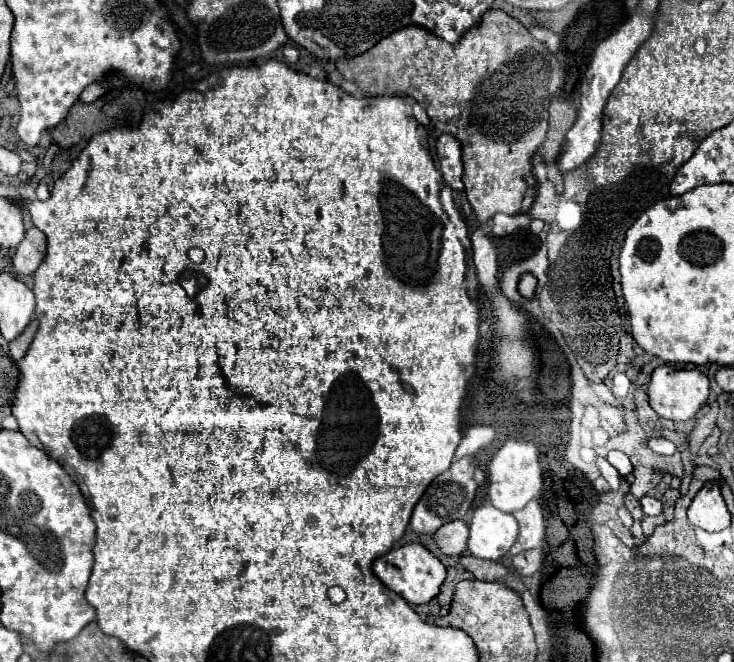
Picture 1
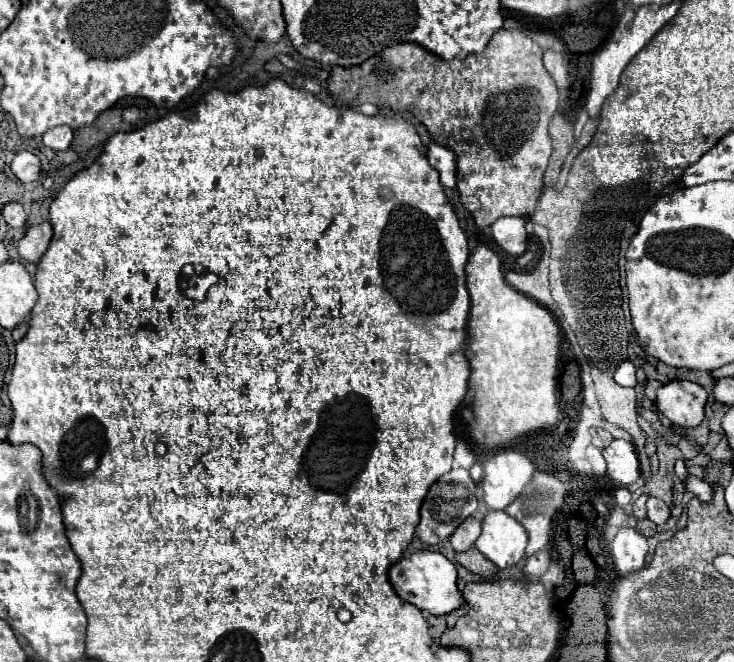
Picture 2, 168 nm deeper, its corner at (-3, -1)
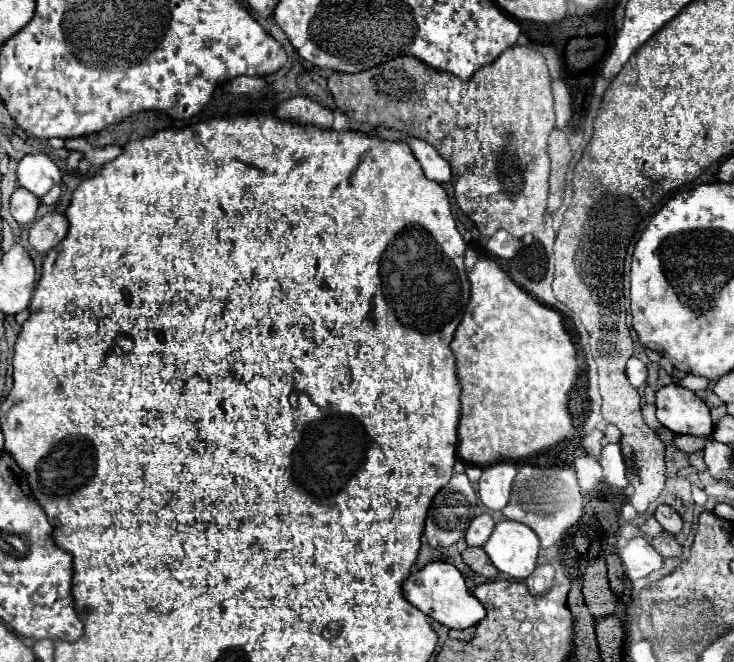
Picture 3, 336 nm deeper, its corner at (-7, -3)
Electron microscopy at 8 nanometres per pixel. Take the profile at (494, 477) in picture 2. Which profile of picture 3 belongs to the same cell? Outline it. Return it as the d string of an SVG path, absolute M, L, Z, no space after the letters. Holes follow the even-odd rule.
M496 462L484 468L478 480L478 494L488 510L502 510L508 504L516 472L518 464L514 462Z

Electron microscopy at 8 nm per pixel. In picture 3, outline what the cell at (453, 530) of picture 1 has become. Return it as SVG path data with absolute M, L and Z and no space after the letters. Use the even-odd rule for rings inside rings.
M480 514L472 520L464 540L468 546L484 546L484 542L490 538L494 530L494 520L490 518L490 514Z

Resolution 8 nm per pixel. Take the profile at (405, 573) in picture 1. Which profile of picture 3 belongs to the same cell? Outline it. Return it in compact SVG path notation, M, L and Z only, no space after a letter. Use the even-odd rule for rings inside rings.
M442 560L428 562L416 574L410 574L404 580L404 586L402 588L404 588L406 600L412 606L416 606L418 610L422 610L424 614L428 614L430 618L438 620L440 624L444 624L448 628L468 628L468 626L474 626L486 614L484 606L466 588L464 576L450 562L442 562Z

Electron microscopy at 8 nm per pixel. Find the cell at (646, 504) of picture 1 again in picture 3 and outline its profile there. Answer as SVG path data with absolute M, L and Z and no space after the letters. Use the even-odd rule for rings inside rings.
M660 504L660 506L656 508L654 516L656 516L656 520L660 522L660 526L662 526L666 532L678 534L678 532L682 530L682 518L678 516L678 512L676 512L674 508Z

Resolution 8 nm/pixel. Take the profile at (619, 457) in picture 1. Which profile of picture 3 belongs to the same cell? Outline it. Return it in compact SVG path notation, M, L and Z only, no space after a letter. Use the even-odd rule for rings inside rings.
M606 444L606 446L602 448L600 466L602 466L602 470L604 470L604 480L606 480L606 484L616 486L616 488L626 488L626 486L628 486L626 462L624 462L620 444Z

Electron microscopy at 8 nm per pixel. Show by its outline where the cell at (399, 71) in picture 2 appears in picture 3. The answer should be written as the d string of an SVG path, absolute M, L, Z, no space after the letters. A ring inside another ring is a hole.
M514 44L512 48L508 48L508 52L502 52L500 58L496 58L496 62L486 64L484 68L480 68L480 72L476 72L470 80L460 80L452 74L434 70L430 66L424 66L420 60L416 60L414 56L398 56L390 62L384 62L376 68L358 72L358 74L340 74L334 72L328 78L328 90L332 92L332 98L336 102L336 106L342 110L342 114L346 114L350 120L356 122L364 122L364 124L372 124L372 126L386 126L386 128L394 128L394 130L404 130L416 138L422 138L424 142L432 144L452 166L452 186L454 186L454 196L458 200L458 206L462 208L464 214L468 214L468 218L472 218L480 230L480 234L484 236L492 236L496 230L504 228L508 230L514 238L522 238L526 234L532 234L536 230L544 228L544 212L546 212L546 194L548 194L548 176L550 176L550 160L548 160L548 136L554 128L554 100L552 100L552 90L550 90L550 74L546 68L546 60L540 52L528 48L528 46L520 46Z

